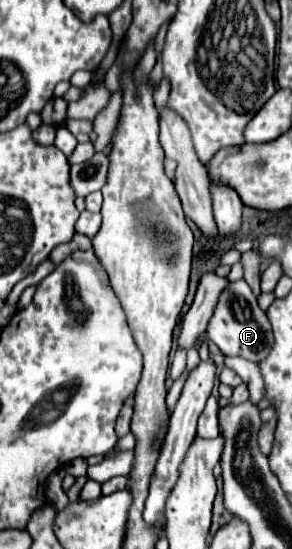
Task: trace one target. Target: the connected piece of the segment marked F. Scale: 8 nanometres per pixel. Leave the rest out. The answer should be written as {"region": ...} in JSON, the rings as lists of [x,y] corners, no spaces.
{"region":[[[244,279],[230,283],[222,291],[218,307],[208,323],[208,339],[212,339],[226,357],[244,357],[254,363],[264,361],[264,357],[268,357],[268,353],[272,351],[274,347],[272,325],[266,313],[258,307],[254,293],[250,291]]]}

